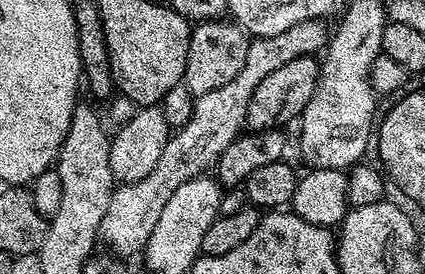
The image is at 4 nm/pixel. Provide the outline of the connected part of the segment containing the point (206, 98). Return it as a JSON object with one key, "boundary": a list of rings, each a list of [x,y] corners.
{"boundary":[[[315,20],[296,24],[286,32],[281,32],[280,35],[267,38],[255,37],[248,48],[244,68],[240,68],[240,72],[236,72],[235,78],[228,80],[228,84],[222,85],[221,88],[215,88],[212,92],[204,92],[193,99],[193,110],[189,120],[171,133],[156,168],[152,168],[152,172],[148,172],[148,176],[144,176],[144,180],[128,182],[115,189],[112,200],[108,203],[108,212],[104,212],[104,220],[98,229],[101,241],[107,242],[111,246],[107,247],[115,255],[127,256],[126,254],[134,254],[137,250],[138,253],[145,251],[148,240],[152,236],[152,228],[156,228],[156,220],[160,220],[160,212],[164,212],[164,204],[168,204],[172,192],[176,192],[176,188],[180,188],[180,184],[205,175],[209,171],[206,169],[209,166],[211,169],[217,163],[220,152],[224,152],[224,148],[228,148],[228,144],[232,144],[232,140],[243,133],[249,101],[252,100],[252,94],[264,76],[271,75],[276,68],[283,67],[284,64],[290,60],[296,60],[297,57],[317,55],[325,47],[328,41],[328,30],[322,26],[325,25],[321,21]]]}

